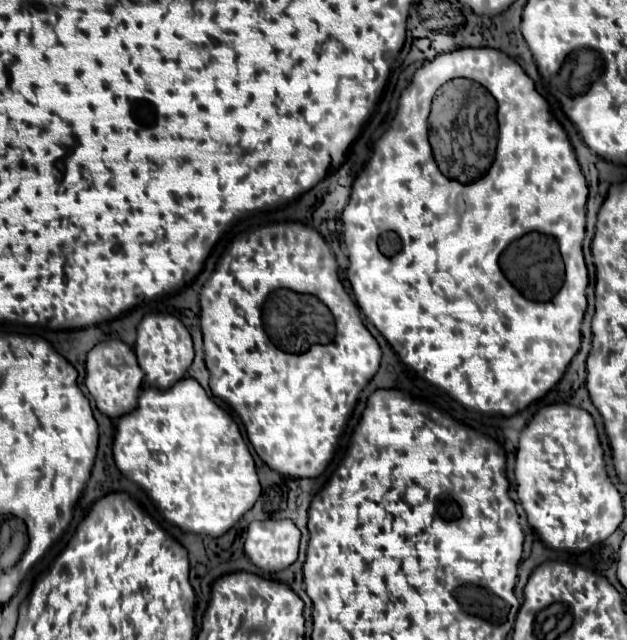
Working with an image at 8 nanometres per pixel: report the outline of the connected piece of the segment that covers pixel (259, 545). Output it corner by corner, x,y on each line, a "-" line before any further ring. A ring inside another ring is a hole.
255,520
249,524
245,554
263,572
279,572
297,560
301,532
291,520

